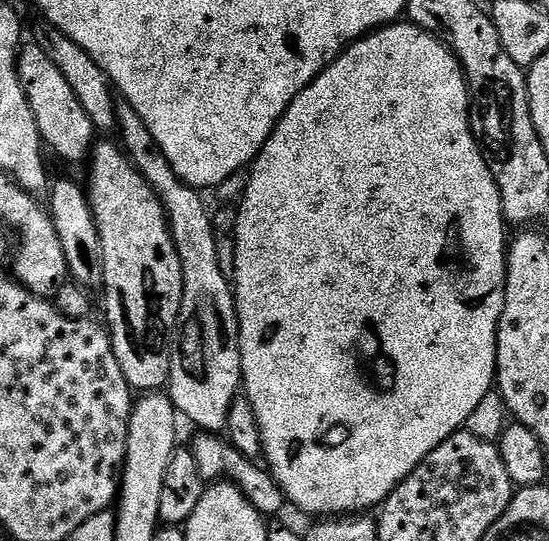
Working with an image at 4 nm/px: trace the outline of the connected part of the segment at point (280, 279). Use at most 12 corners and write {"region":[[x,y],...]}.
{"region":[[410,21],[238,200],[286,502],[378,508],[495,387],[508,228]]}

